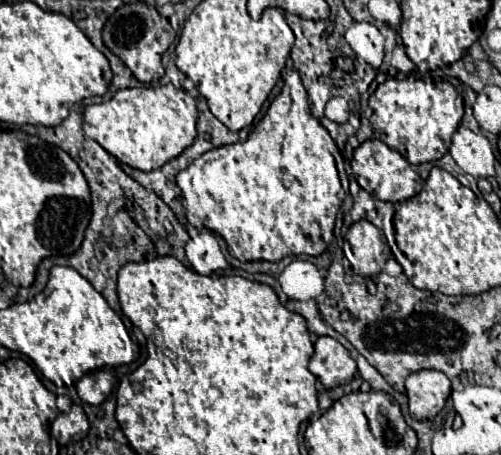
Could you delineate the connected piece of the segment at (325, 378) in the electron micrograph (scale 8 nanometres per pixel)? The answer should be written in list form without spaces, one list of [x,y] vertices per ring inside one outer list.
[[[320,336],[316,340],[314,356],[308,368],[326,388],[344,386],[356,374],[356,362],[350,352],[330,336]]]

